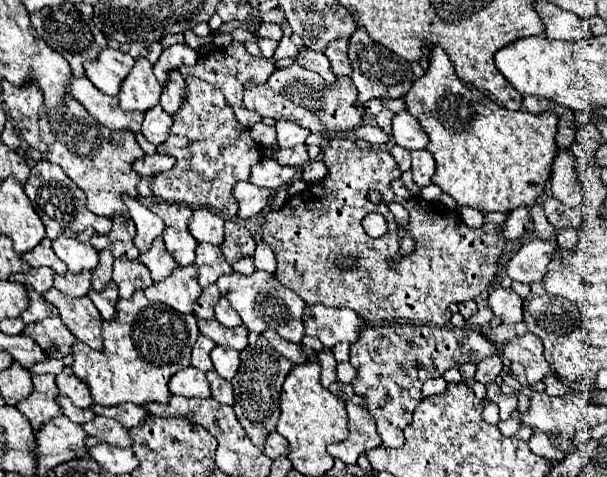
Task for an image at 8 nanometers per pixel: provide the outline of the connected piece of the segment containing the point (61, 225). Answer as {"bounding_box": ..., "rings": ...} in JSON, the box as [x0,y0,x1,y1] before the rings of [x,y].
{"bounding_box":[24,159,112,239],"rings":[[[40,159],[30,171],[30,177],[24,185],[26,195],[30,197],[36,213],[40,215],[44,227],[46,227],[46,237],[48,239],[58,239],[62,235],[78,235],[84,229],[92,227],[96,233],[108,233],[112,229],[112,219],[94,215],[92,211],[86,209],[86,193],[74,185],[74,181],[54,163]]]}

